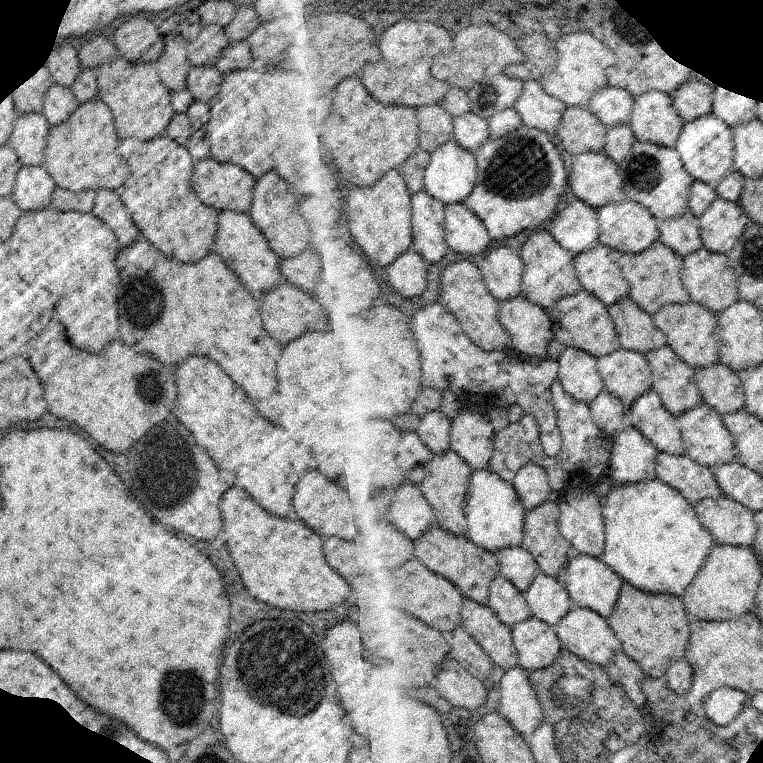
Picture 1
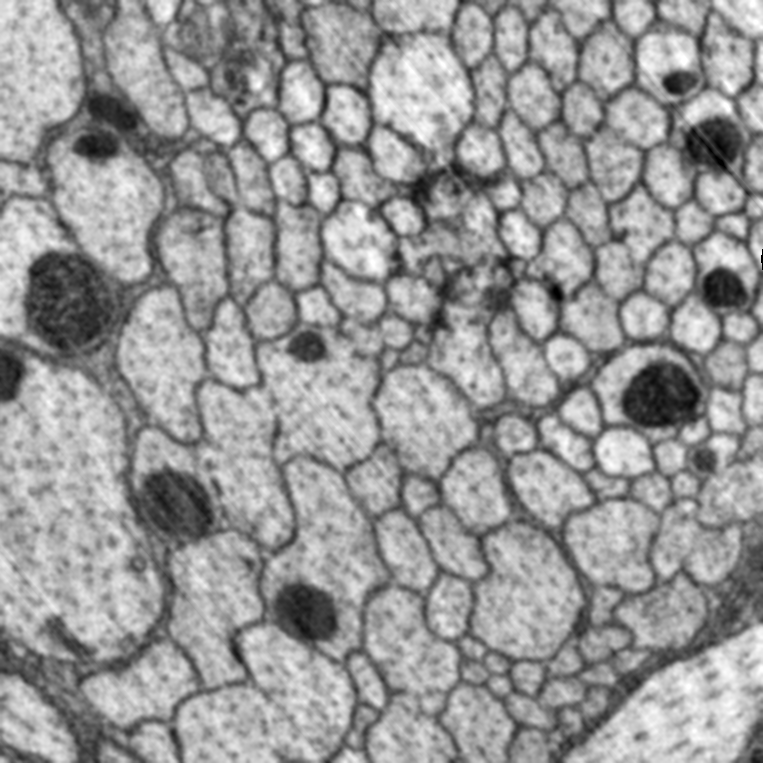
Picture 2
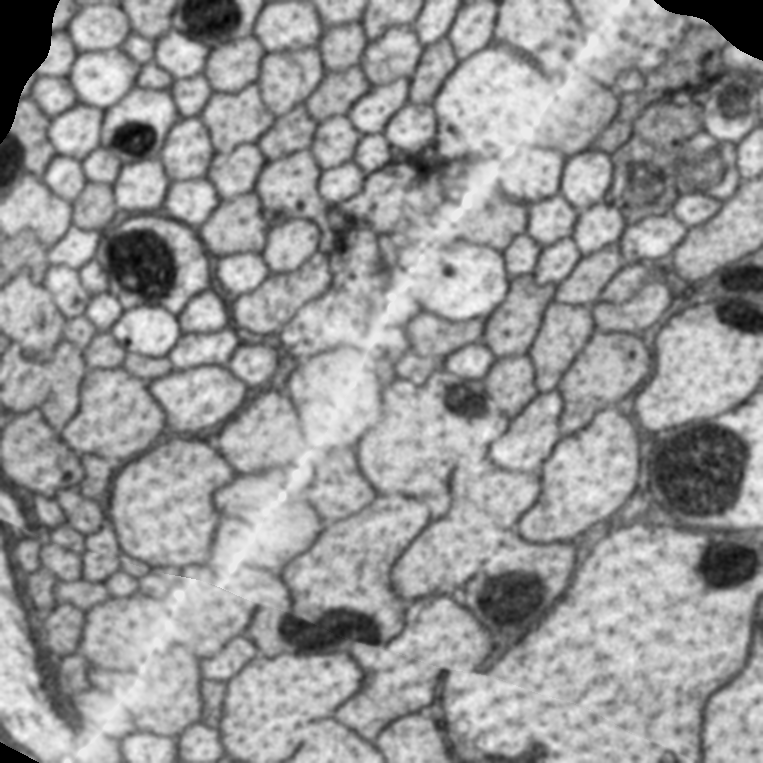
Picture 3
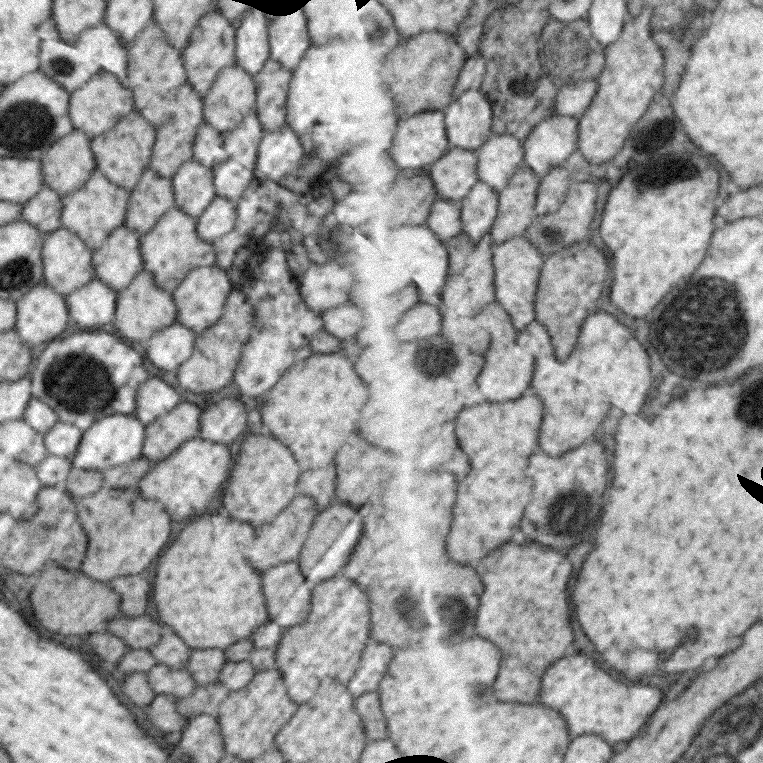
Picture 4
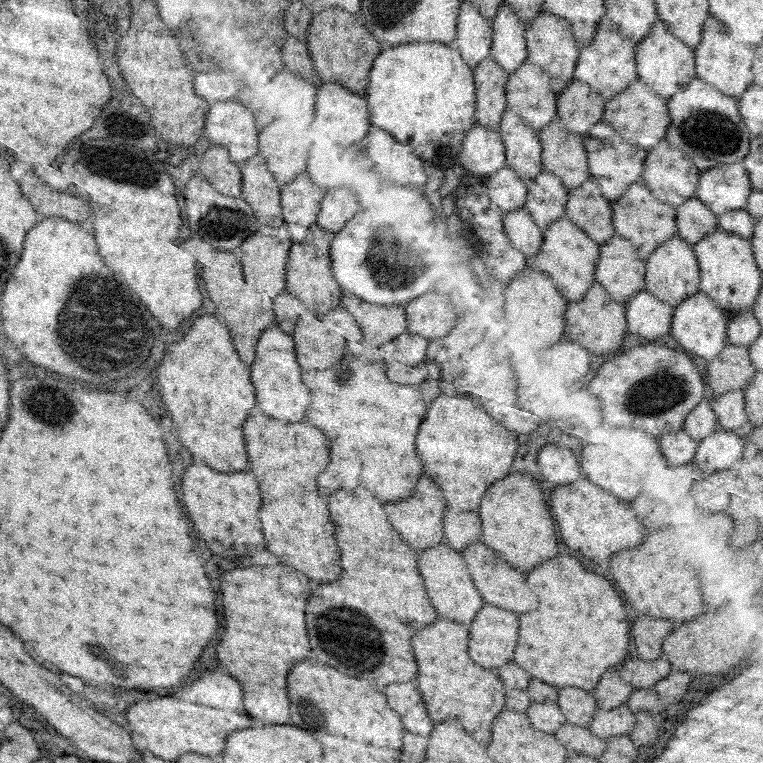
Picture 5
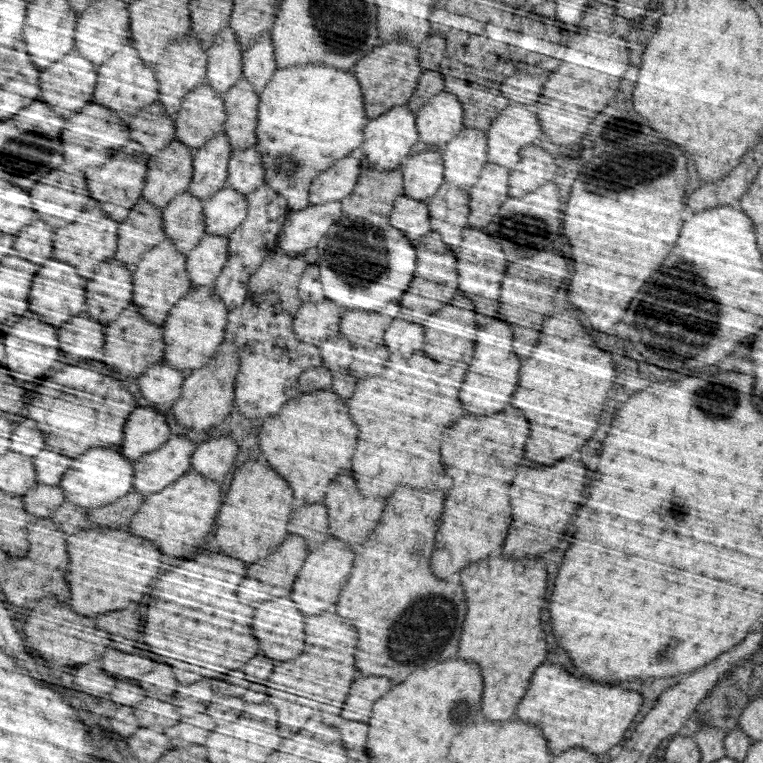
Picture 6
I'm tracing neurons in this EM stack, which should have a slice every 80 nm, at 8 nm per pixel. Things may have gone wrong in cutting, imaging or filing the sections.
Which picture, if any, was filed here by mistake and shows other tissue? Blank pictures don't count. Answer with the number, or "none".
none

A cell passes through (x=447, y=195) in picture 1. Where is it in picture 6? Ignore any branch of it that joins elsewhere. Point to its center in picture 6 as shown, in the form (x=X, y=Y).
(x=101, y=475)

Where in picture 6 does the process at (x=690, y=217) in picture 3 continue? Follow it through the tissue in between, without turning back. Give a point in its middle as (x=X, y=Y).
(x=519, y=89)

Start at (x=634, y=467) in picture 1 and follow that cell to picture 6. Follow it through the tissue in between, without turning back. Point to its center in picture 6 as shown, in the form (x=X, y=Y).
(x=245, y=170)

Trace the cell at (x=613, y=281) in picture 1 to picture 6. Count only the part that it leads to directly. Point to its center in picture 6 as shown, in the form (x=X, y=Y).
(x=108, y=291)

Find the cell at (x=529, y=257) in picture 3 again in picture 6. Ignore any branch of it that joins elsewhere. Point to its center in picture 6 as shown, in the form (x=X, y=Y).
(x=411, y=217)

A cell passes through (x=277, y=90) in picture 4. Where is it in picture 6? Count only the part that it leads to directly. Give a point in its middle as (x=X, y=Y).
(x=240, y=102)

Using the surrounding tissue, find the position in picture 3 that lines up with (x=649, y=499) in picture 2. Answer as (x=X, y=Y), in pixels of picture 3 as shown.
(x=110, y=360)

